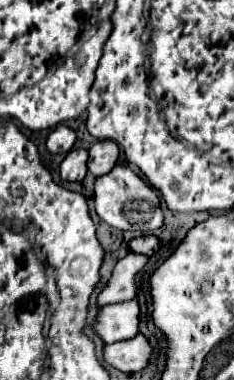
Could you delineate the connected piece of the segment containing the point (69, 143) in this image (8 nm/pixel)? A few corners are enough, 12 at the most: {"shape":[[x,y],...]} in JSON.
{"shape":[[60,124],[50,132],[46,148],[52,154],[68,154],[76,134]]}

